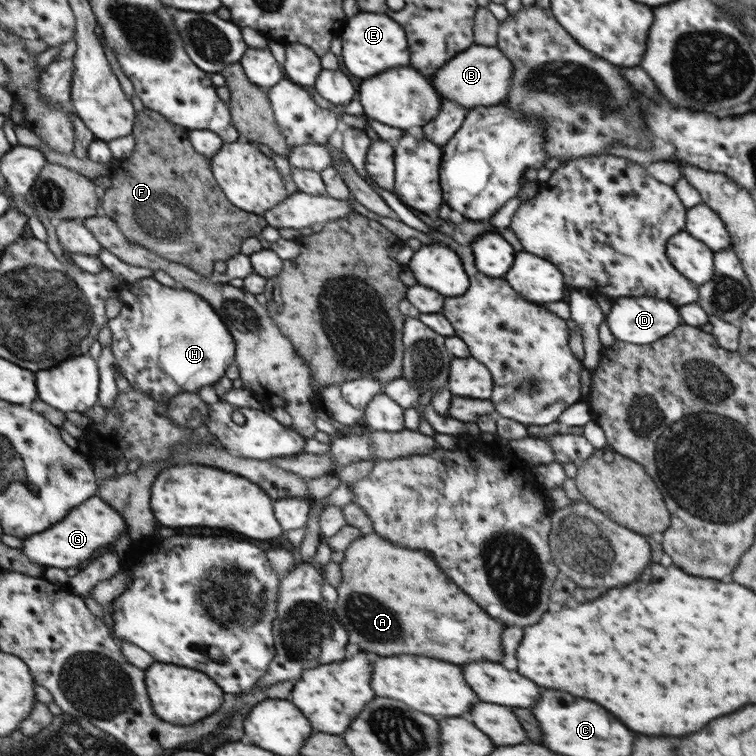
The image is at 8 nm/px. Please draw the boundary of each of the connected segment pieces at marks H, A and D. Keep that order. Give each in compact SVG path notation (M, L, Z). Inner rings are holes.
M141 277L132 283L122 281L118 289L120 294L117 296L122 300L123 305L117 317L111 318L107 326L112 332L111 349L115 356L117 368L123 371L123 376L130 384L134 384L132 387L142 389L146 395L150 395L160 402L167 403L173 396L183 392L198 393L202 386L215 385L218 383L218 380L222 379L222 376L225 376L226 369L234 362L236 343L232 333L226 328L226 324L222 322L220 315L218 315L207 300L188 289L170 287L152 277Z
M378 533L358 537L346 548L344 559L340 562L341 581L337 587L338 599L333 604L333 612L338 614L340 624L348 632L348 643L358 644L366 652L380 656L392 654L420 654L430 658L440 658L452 664L466 664L476 660L502 660L502 630L504 626L490 618L470 596L466 596L454 582L446 578L436 562L424 552L398 548Z
M650 296L620 297L613 302L605 316L608 328L616 340L630 344L650 344L672 332L682 323L678 306L670 300L658 300Z

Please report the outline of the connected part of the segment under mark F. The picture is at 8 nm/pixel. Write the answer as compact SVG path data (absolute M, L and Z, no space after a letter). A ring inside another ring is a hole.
M168 122L168 152L162 156L156 152L152 130L135 127L133 136L135 146L132 154L126 159L112 160L112 185L102 195L102 214L114 220L130 243L211 277L215 274L214 263L220 260L227 262L241 252L241 244L245 239L260 237L267 226L266 219L261 214L246 212L228 200L213 176L211 160L191 146L188 130Z

